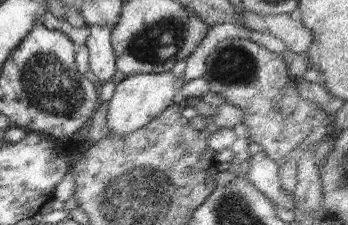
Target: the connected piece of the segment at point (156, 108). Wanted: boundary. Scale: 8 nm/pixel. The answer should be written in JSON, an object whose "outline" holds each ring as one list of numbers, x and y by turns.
{"outline":[[172,70,160,74,133,74,115,84,115,91,108,103,108,128,111,134,130,134,174,105,174,96,184,86,184,75,176,76]]}

